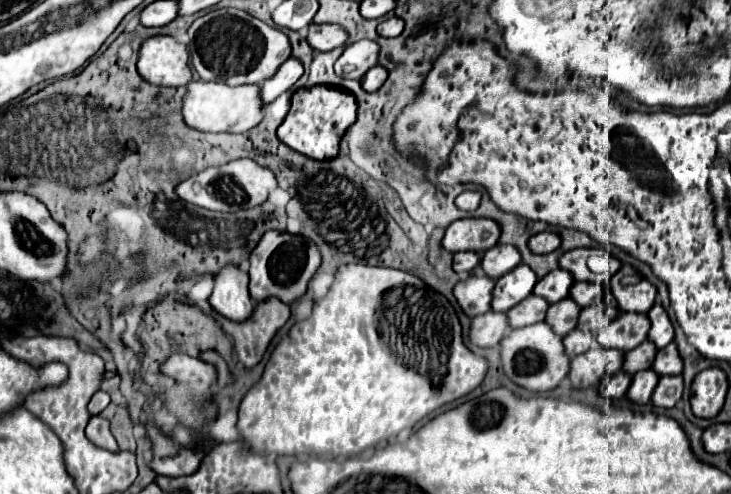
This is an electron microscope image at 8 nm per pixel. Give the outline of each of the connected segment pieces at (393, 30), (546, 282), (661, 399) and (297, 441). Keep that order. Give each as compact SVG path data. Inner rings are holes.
M390 17L378 25L378 35L382 37L398 37L404 29L404 21L398 17Z
M554 269L554 271L550 271L550 275L542 277L536 283L534 295L546 299L552 305L552 303L558 303L558 301L566 299L568 293L570 293L570 287L572 287L572 277L568 275L568 271Z
M670 375L670 377L658 379L658 385L652 393L652 405L662 407L662 409L672 409L680 401L682 389L684 389L684 383L682 383L680 375L678 377Z
M342 265L336 271L330 291L314 301L310 317L294 323L288 335L274 347L262 379L250 387L240 403L236 429L242 443L260 455L326 453L332 457L352 457L380 441L388 441L404 429L412 429L422 417L444 403L468 395L482 383L486 371L488 363L462 343L458 317L448 299L426 287L422 279L386 267Z

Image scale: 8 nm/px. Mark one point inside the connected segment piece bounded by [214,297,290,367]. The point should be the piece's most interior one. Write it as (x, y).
(251, 337)

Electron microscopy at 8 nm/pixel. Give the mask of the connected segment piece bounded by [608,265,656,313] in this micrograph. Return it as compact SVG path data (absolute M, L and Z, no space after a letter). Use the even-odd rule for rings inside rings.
M630 265L622 267L608 283L608 287L618 303L618 309L622 313L648 313L648 309L654 303L656 289L646 279L634 283L634 285L622 285L620 279L624 275L634 275L634 269Z

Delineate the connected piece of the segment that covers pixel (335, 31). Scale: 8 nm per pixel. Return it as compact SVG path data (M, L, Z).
M310 23L306 41L316 51L330 51L330 49L336 49L336 47L344 45L348 41L348 35L338 25L316 25L316 23Z

